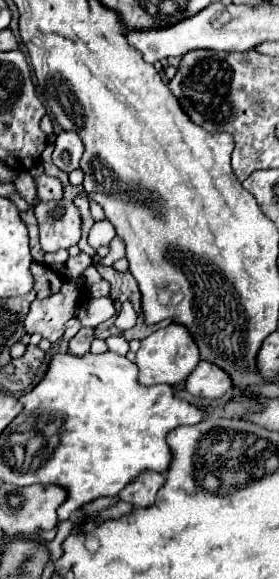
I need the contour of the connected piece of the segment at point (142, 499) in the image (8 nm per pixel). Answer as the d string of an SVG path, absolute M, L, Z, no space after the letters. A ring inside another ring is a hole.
M140 472L134 480L130 480L120 490L120 500L130 502L134 506L150 506L154 504L156 492L164 484L164 474L160 472Z

